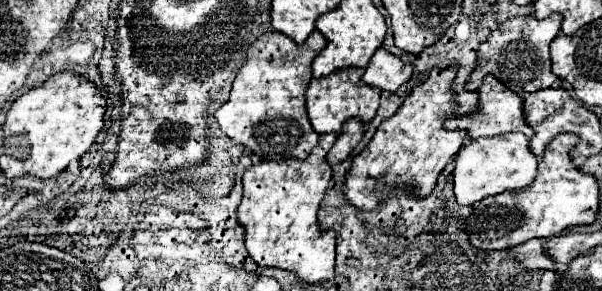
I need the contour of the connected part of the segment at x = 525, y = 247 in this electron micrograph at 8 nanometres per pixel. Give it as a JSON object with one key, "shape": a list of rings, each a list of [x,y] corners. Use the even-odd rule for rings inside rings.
{"shape":[[[530,239],[528,243],[522,243],[514,249],[510,249],[510,255],[518,259],[526,269],[554,269],[554,261],[546,255],[544,249],[546,239]]]}

